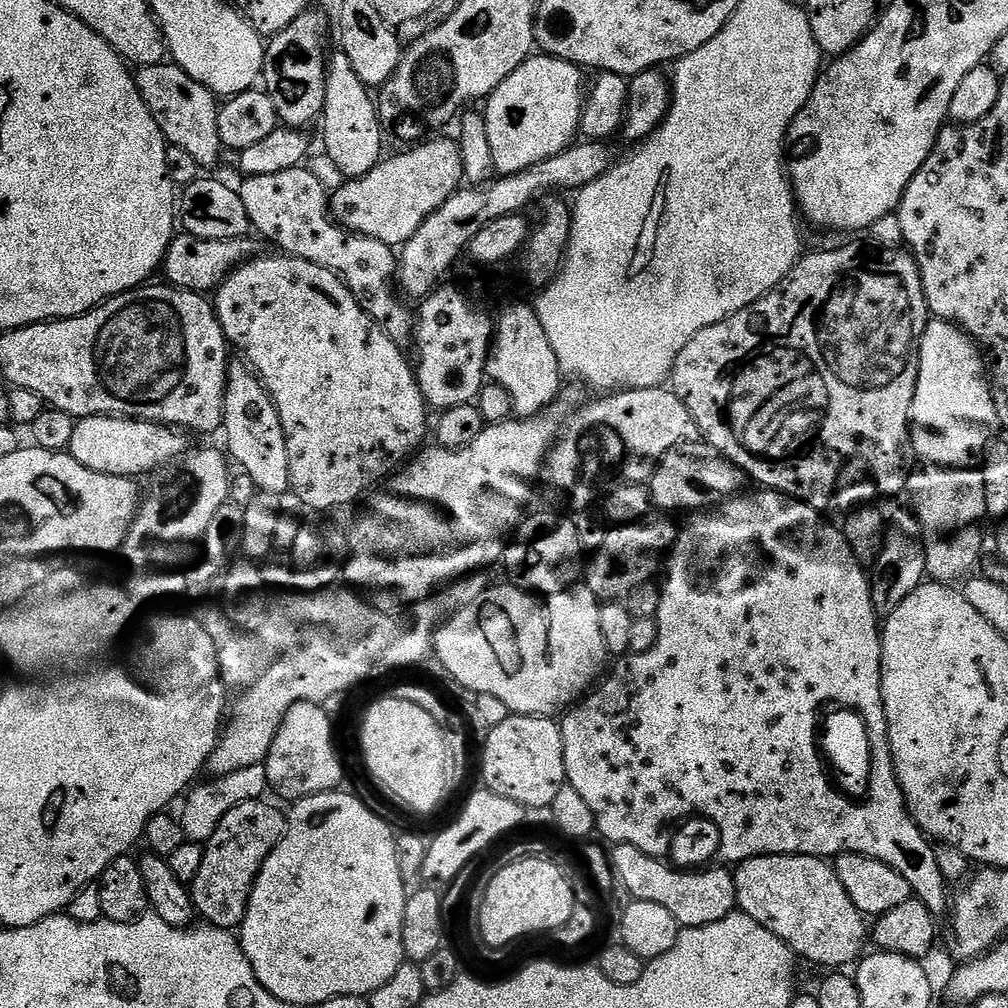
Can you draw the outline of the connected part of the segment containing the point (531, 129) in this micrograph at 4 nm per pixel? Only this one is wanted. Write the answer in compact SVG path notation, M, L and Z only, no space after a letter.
M533 54L487 97L482 115L499 175L518 174L572 147L584 109L586 80L584 84L583 75L577 65L559 60L557 56Z

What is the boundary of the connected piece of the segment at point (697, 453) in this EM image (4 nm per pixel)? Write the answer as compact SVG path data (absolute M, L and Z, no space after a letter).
M689 442L670 449L658 461L650 481L650 491L657 509L665 508L668 512L675 508L707 510L737 495L745 487L743 484L746 484L744 473L721 452L703 442Z

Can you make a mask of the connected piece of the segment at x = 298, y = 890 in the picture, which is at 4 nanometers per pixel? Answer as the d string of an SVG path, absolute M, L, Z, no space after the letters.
M344 791L319 792L317 796L307 796L304 800L297 800L291 805L292 813L289 811L286 816L288 829L275 850L266 858L256 884L252 888L246 918L238 929L240 945L244 948L246 958L258 982L266 990L270 990L270 994L274 994L279 1000L284 1000L289 1006L296 1006L296 1004L323 1006L330 998L368 996L374 990L378 990L378 986L386 986L386 982L394 978L394 970L398 970L398 966L405 963L402 946L402 918L408 896L402 882L402 874L398 874L396 836L388 829L388 824L382 817L375 816L358 797Z

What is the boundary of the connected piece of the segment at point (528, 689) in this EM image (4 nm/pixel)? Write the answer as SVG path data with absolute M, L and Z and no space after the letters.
M504 582L501 588L488 588L482 598L458 610L436 629L434 656L472 694L494 694L494 698L506 702L509 713L518 716L552 718L557 715L555 712L571 709L601 679L600 671L604 663L609 663L598 623L600 606L601 601L586 586L573 586L567 592L541 599L539 595Z

